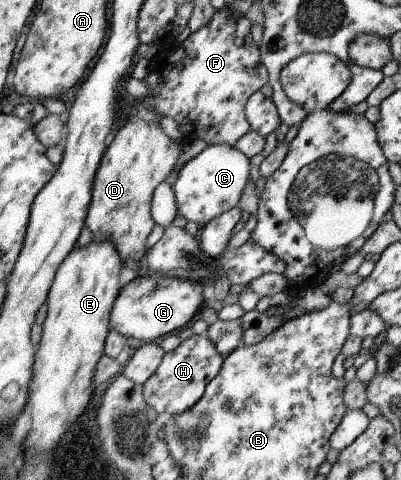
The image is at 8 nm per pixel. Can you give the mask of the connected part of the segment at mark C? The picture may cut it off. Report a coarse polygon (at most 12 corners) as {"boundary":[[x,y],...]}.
{"boundary":[[230,144],[189,160],[178,213],[207,224],[239,205],[250,160]]}

